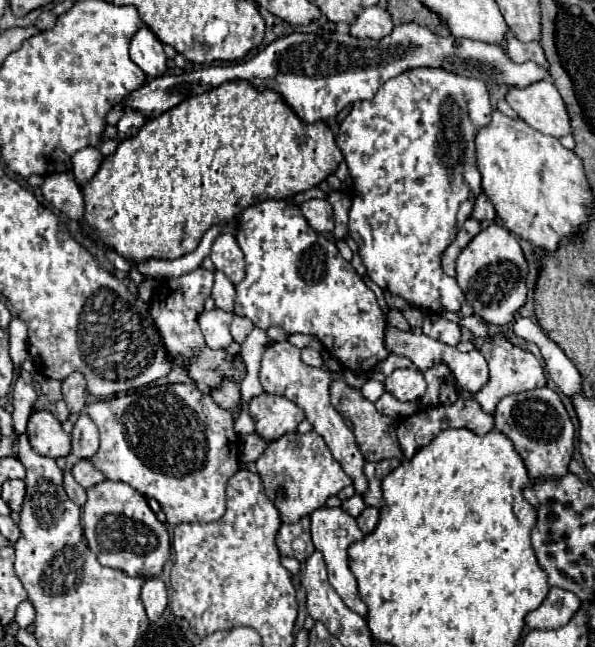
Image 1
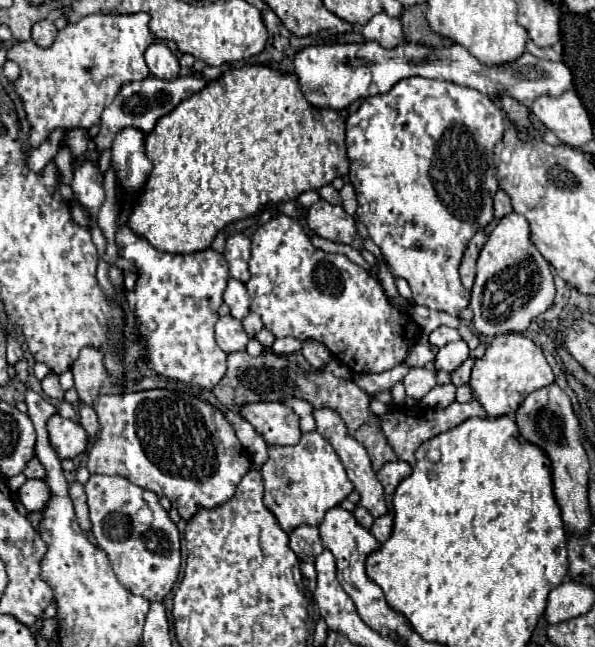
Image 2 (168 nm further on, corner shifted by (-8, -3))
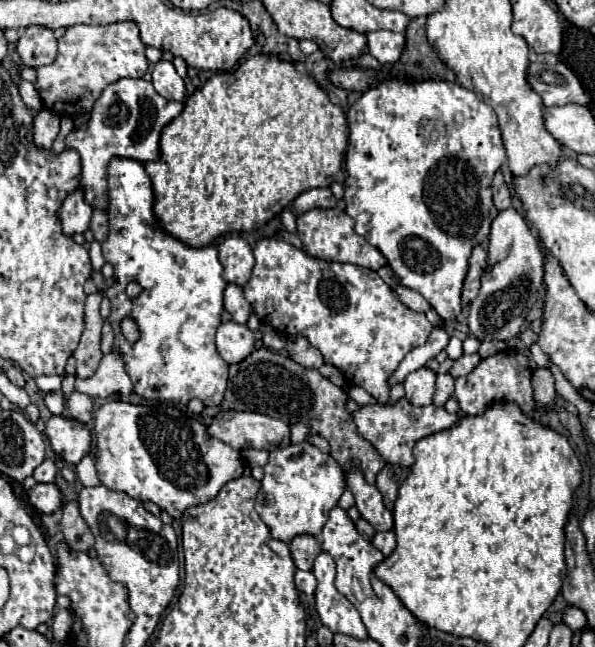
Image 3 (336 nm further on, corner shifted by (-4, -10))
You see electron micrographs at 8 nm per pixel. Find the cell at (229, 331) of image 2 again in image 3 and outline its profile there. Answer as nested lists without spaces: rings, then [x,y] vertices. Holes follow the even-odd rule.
[[[235,321],[221,323],[217,329],[217,351],[227,363],[239,363],[255,349],[255,335]]]

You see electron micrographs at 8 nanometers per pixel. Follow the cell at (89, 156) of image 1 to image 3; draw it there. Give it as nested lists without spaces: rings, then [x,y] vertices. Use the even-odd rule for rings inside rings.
[[[81,187],[75,189],[71,195],[67,195],[61,207],[63,233],[65,235],[85,233],[91,227],[91,213],[93,213],[93,207],[85,201],[85,191]]]

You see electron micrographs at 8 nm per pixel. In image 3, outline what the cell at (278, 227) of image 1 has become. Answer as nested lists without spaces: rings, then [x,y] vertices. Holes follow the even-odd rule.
[[[265,237],[257,241],[253,247],[253,255],[253,275],[243,287],[243,293],[259,321],[271,325],[285,337],[303,335],[313,347],[321,351],[325,363],[339,367],[353,385],[361,385],[367,393],[375,395],[379,403],[385,403],[391,391],[391,387],[387,387],[389,375],[397,369],[397,365],[411,349],[427,341],[433,329],[433,325],[425,319],[425,313],[415,313],[405,307],[397,299],[393,289],[375,271],[349,263],[315,259],[305,251],[293,247],[291,243],[283,241],[281,237]]]

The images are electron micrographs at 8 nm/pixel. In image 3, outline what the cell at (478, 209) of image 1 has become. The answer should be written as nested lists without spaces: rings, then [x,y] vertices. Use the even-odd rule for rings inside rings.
[[[501,171],[495,173],[495,179],[493,179],[493,185],[491,185],[491,191],[493,191],[493,203],[497,207],[497,211],[505,211],[513,205],[513,199],[511,199],[511,189],[507,187],[507,181],[503,177]]]

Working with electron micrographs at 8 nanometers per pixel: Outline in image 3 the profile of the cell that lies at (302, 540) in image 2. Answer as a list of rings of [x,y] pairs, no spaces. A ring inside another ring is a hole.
[[[297,535],[289,543],[289,551],[291,551],[291,557],[293,557],[295,565],[301,571],[311,571],[315,557],[321,553],[321,547],[317,545],[313,535]]]

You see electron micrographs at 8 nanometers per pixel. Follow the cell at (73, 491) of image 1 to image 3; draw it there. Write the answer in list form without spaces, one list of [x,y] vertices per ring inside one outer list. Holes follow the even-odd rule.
[[[67,501],[67,505],[63,507],[63,519],[61,519],[61,527],[63,527],[63,535],[65,541],[77,549],[77,551],[87,551],[93,547],[95,539],[91,529],[87,527],[87,523],[83,521],[81,513],[79,513],[79,505],[77,501]]]

